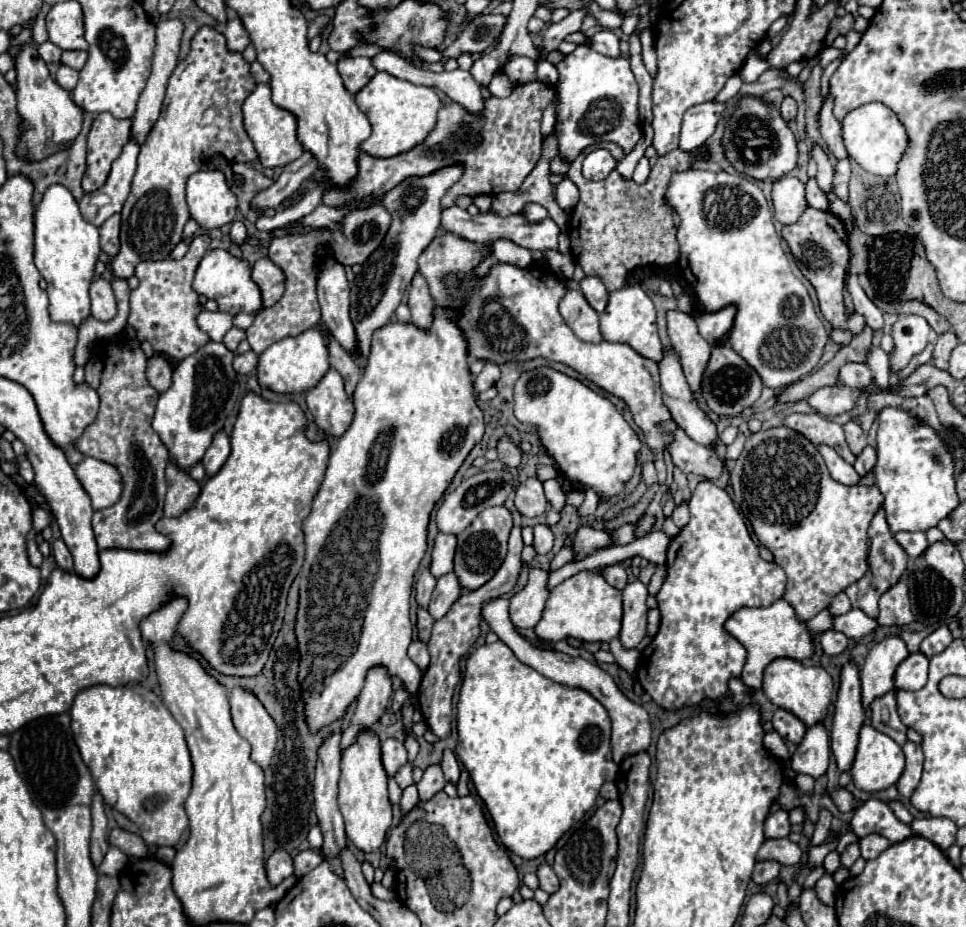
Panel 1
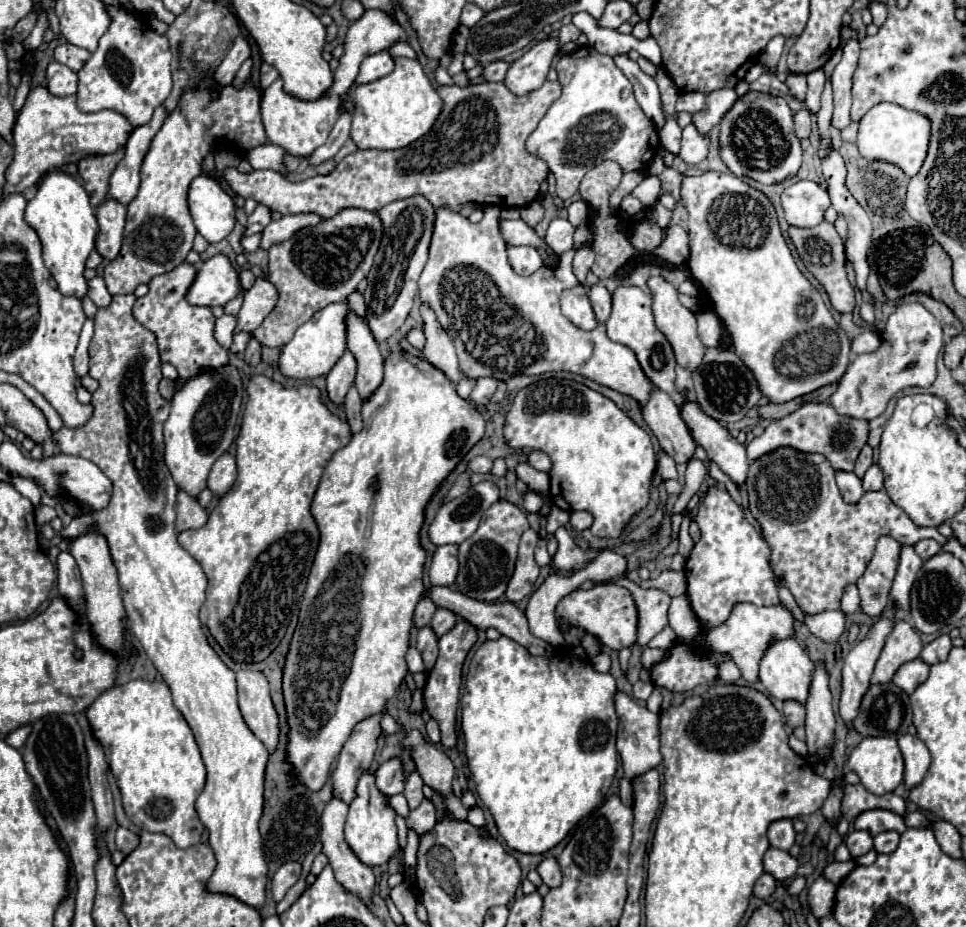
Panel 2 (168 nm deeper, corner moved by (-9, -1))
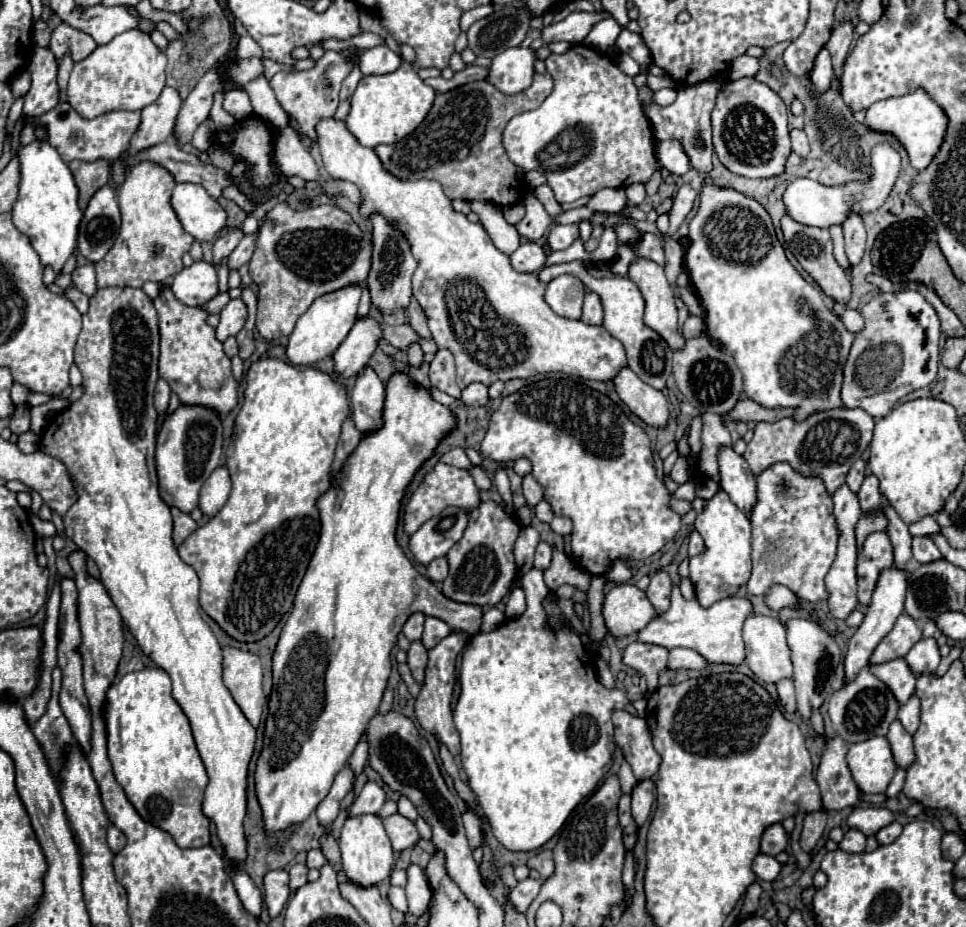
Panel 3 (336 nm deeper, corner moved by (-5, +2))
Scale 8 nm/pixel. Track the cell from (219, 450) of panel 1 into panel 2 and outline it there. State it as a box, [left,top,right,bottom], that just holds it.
[208,453,236,495]

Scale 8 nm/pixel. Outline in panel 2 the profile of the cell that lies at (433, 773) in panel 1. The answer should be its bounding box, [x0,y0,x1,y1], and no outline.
[406,799,438,835]

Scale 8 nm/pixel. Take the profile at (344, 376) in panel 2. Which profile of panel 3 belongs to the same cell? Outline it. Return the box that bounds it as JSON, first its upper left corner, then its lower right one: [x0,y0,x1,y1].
[334,316,384,378]

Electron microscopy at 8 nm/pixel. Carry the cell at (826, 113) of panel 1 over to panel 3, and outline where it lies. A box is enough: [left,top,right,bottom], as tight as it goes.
[824,18,858,78]

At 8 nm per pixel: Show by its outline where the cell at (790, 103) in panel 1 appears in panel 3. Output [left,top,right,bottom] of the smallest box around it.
[790,130,810,158]

